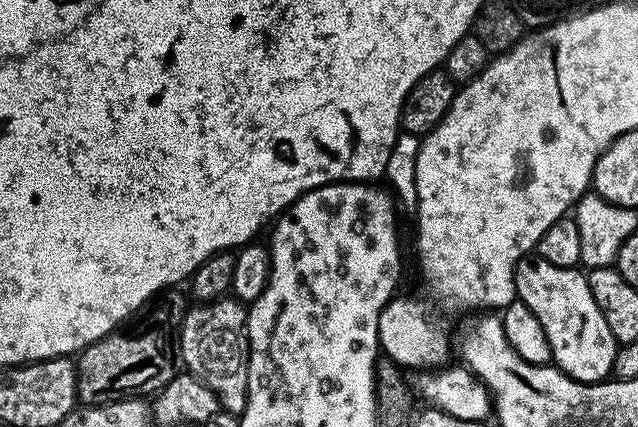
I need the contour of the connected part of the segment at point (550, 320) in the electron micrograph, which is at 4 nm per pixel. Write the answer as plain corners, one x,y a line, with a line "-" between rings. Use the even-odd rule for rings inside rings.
536,254
524,256
513,273
517,287
516,299
522,300
539,318
551,342
553,364
580,384
600,384
613,371
618,342
611,334
603,314
591,294
588,275
580,267
551,266

